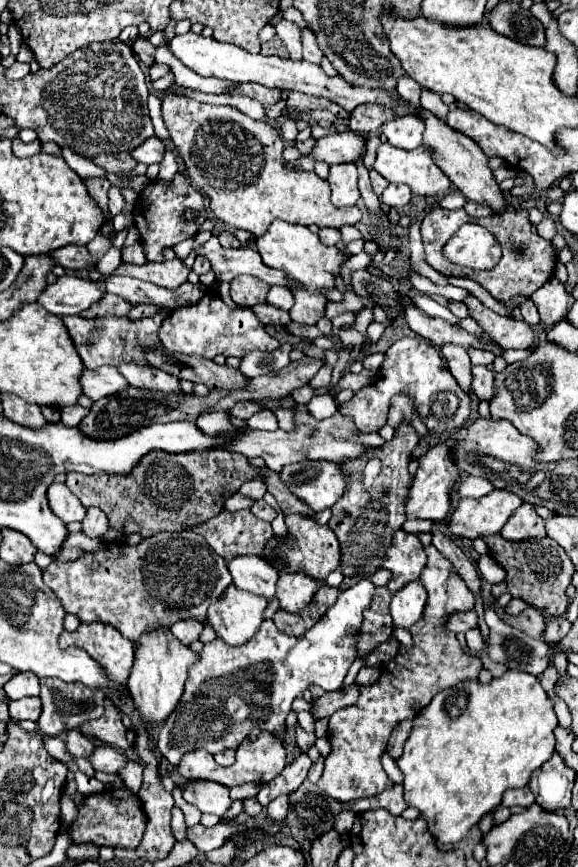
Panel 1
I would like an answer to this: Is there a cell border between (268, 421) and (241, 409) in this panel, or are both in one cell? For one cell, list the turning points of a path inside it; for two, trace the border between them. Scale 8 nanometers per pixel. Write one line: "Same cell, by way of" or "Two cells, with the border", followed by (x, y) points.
Two cells, with the border (245, 423), (252, 416), (255, 416), (255, 413), (258, 413), (262, 408)

